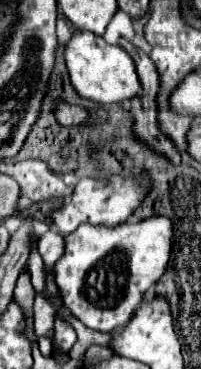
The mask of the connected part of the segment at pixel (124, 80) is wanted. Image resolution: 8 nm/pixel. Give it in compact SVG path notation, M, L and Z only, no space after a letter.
M76 29L64 47L64 57L70 83L74 91L84 99L96 103L122 103L126 99L132 99L134 95L140 95L142 91L136 77L136 67L128 53L118 45L108 45L102 37L92 35L90 31Z

